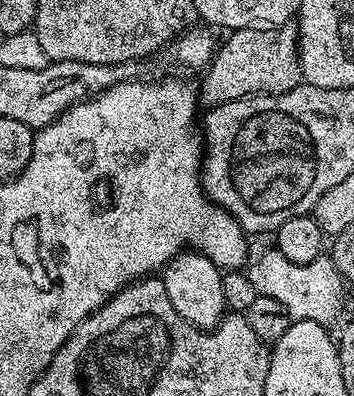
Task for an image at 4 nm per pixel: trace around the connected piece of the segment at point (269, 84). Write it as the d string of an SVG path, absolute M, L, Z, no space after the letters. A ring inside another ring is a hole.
M295 25L247 26L231 31L227 37L219 43L203 71L204 79L198 82L198 98L205 107L249 98L251 94L281 94L301 85L300 36Z

